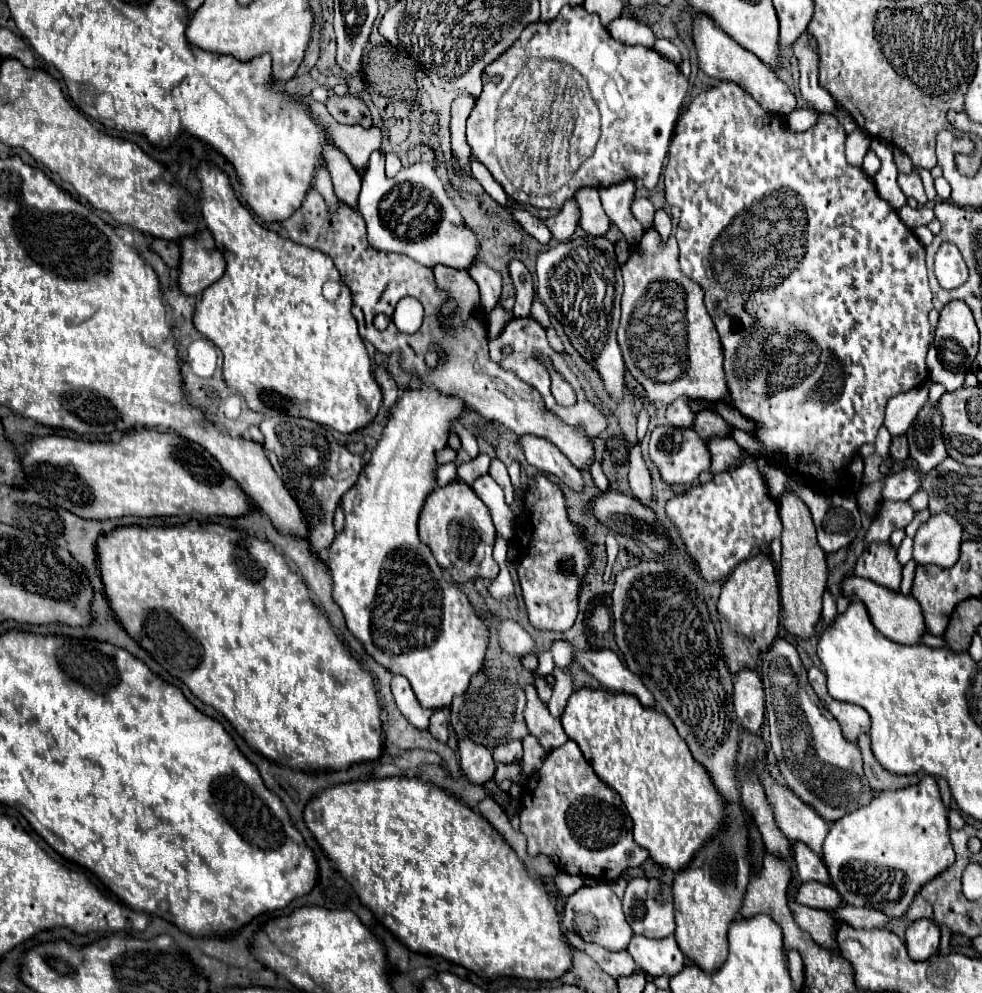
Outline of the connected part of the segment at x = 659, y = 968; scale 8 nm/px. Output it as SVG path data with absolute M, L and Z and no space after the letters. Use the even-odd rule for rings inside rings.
M634 936L626 950L634 958L636 966L650 976L676 976L686 966L686 958L674 936L662 940Z

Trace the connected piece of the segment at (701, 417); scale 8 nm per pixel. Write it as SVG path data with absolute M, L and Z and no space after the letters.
M702 410L694 418L694 432L698 432L698 436L702 436L704 440L714 434L726 436L728 430L730 430L730 426L722 420L722 416L718 416L712 410Z

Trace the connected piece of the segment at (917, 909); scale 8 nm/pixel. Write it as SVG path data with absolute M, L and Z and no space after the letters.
M916 894L910 908L908 908L908 912L904 914L904 920L908 924L912 924L912 922L916 922L920 918L932 918L932 906L920 894Z

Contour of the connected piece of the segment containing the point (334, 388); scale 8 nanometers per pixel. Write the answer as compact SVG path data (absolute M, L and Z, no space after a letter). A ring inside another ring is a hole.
M200 162L196 176L202 184L198 192L200 216L224 254L226 272L214 286L206 288L196 302L194 326L222 350L226 386L238 392L250 410L264 416L284 412L330 426L342 434L366 426L382 404L382 392L372 376L370 358L350 312L350 290L340 280L330 258L320 250L296 244L260 226L252 212L236 198L228 174L210 162Z

